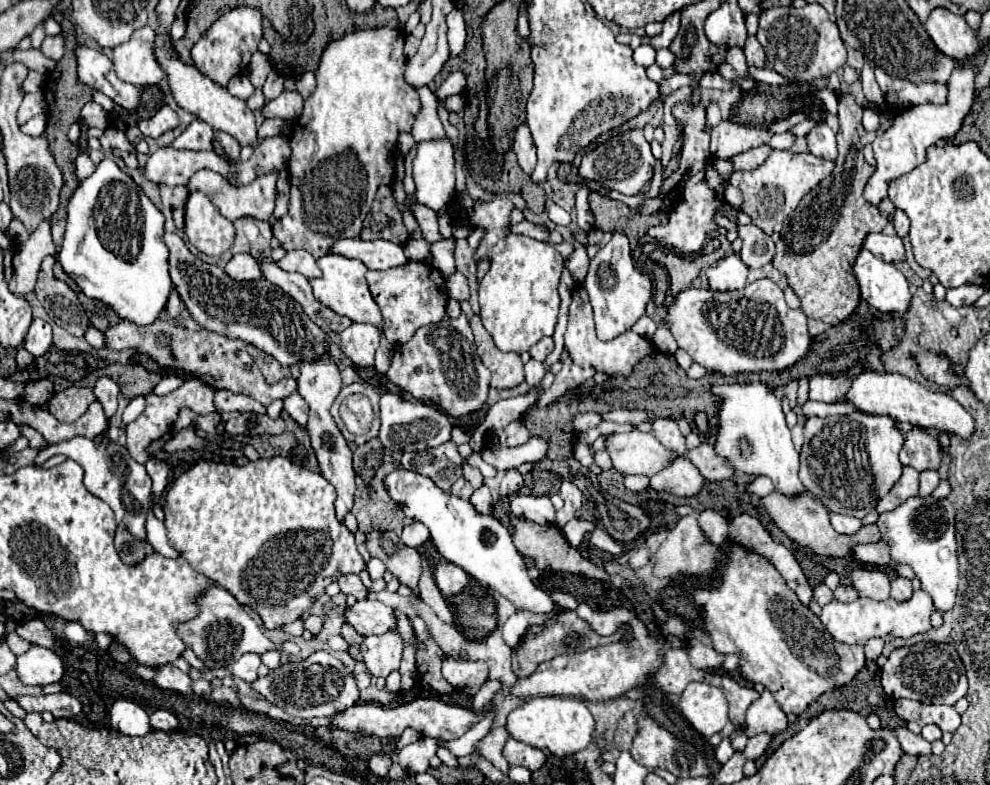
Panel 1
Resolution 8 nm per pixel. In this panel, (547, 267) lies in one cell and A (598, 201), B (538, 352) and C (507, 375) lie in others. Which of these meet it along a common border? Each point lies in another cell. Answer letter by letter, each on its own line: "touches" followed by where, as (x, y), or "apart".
A: apart
B: touches (538, 341)
C: touches (493, 339)

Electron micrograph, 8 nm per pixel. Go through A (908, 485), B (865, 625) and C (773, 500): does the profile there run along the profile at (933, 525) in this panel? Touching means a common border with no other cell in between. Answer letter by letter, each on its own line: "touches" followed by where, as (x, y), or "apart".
A: touches (898, 504)
B: touches (930, 597)
C: touches (879, 531)

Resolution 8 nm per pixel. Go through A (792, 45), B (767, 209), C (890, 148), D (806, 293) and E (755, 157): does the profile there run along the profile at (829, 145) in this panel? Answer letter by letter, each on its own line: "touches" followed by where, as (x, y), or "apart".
A: apart
B: touches (821, 157)
C: apart
D: touches (837, 148)
E: apart

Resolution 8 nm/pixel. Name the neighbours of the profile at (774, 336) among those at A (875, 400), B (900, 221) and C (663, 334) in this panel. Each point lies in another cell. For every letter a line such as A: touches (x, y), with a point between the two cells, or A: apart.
A: apart
B: apart
C: touches (673, 337)

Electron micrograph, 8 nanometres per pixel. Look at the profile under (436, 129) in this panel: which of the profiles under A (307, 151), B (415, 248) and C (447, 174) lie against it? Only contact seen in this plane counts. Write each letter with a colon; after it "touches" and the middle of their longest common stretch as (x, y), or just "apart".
A: touches (420, 109)
B: apart
C: touches (430, 140)

